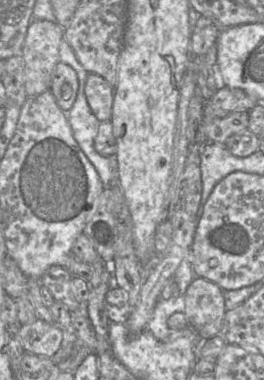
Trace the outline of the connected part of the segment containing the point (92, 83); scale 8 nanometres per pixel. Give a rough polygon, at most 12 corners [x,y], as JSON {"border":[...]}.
{"border":[[88,73],[85,95],[100,122],[111,120],[114,87]]}

